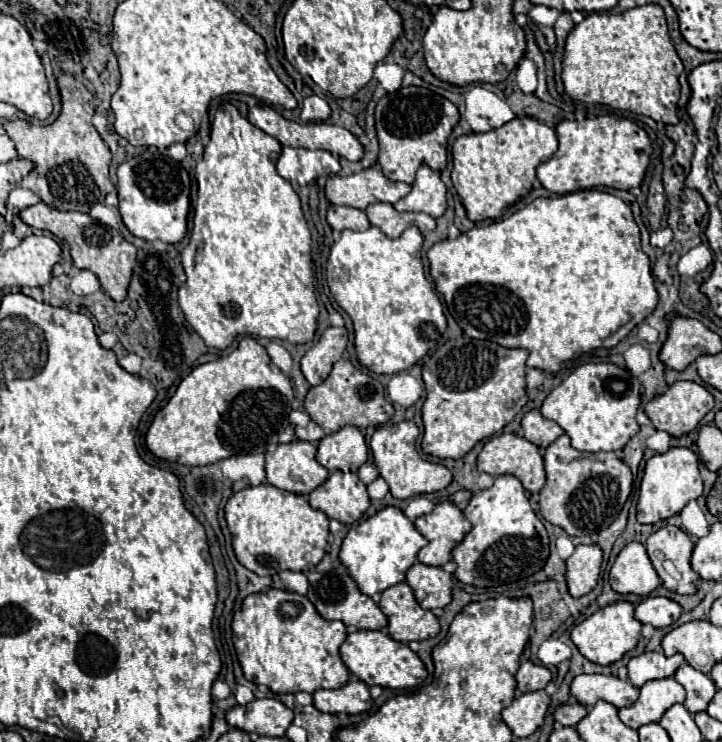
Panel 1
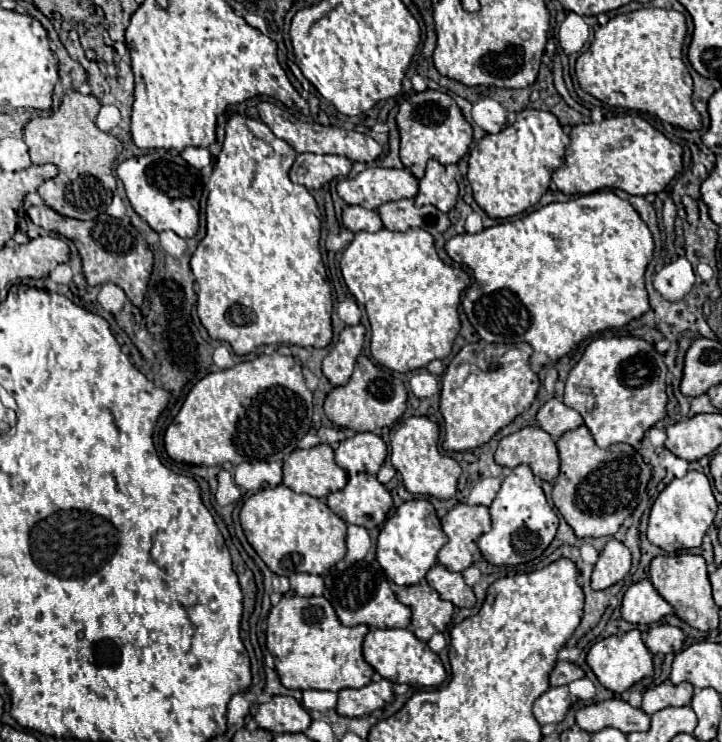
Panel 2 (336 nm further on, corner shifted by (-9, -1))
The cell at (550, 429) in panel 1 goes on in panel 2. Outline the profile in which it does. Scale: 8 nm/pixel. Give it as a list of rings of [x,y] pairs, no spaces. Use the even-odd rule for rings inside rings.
[[[551,398],[545,402],[537,412],[537,426],[551,434],[551,438],[561,438],[567,430],[575,430],[583,424],[583,418],[573,410],[567,408],[561,400]]]

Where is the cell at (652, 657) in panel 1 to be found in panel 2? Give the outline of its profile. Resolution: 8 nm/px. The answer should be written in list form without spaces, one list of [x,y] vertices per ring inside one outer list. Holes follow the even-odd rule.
[[[663,682],[645,690],[641,708],[647,714],[653,714],[655,710],[661,710],[667,706],[685,706],[691,702],[691,694],[693,694],[693,686],[689,682],[681,682],[677,686],[671,682]]]

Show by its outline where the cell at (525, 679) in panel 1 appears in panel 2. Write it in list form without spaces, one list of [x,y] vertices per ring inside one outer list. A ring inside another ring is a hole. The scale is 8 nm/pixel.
[[[557,660],[555,668],[551,670],[549,674],[549,684],[551,686],[565,686],[577,678],[583,678],[583,670],[577,666],[577,664],[571,664],[571,662],[565,662],[565,660]]]

